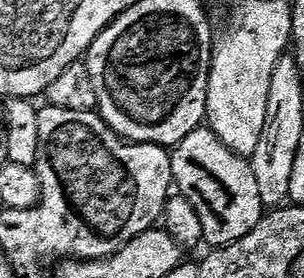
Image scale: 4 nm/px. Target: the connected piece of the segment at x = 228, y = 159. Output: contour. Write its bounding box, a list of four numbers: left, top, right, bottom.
[170,126,264,248]

